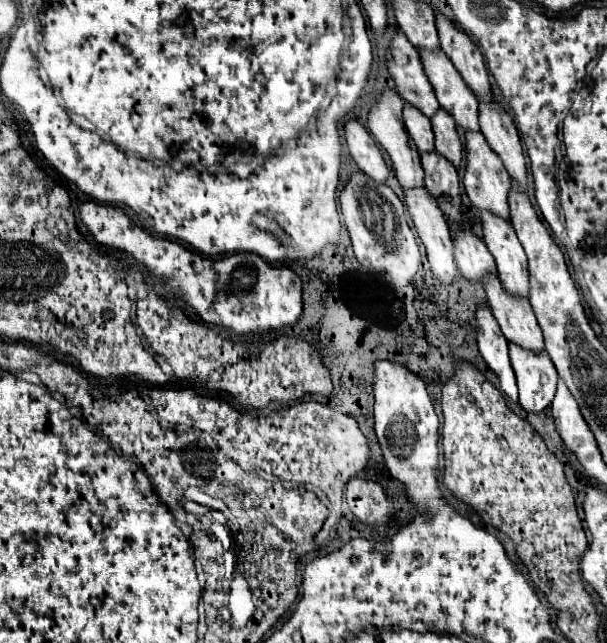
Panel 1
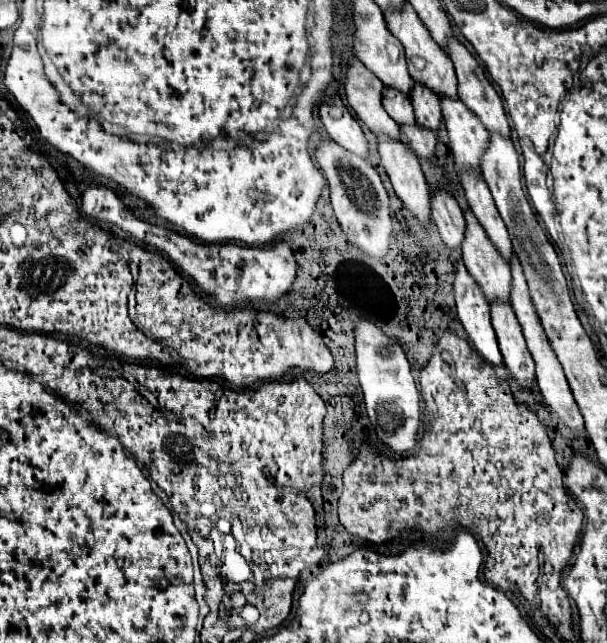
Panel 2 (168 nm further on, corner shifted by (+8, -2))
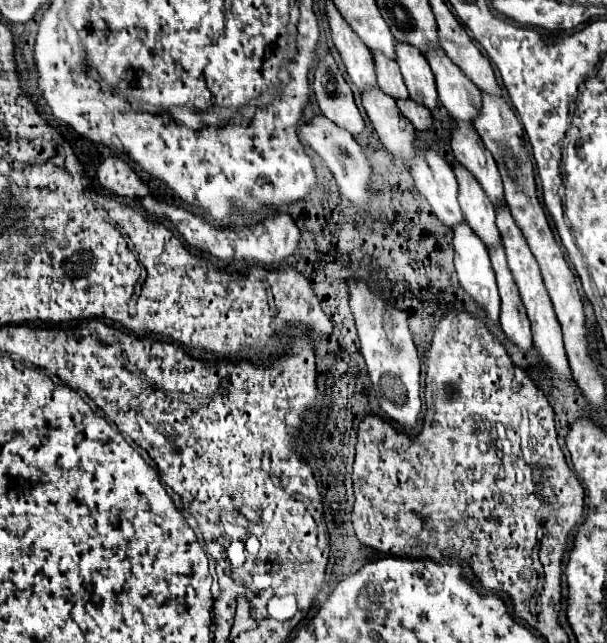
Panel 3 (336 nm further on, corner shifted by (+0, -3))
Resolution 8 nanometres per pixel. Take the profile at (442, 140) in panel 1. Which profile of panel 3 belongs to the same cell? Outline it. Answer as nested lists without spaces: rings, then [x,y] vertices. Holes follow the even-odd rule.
[[[395,40],[395,62],[401,68],[405,86],[409,90],[411,100],[417,100],[431,110],[437,106],[437,88],[433,72],[425,60],[425,56],[411,44]]]

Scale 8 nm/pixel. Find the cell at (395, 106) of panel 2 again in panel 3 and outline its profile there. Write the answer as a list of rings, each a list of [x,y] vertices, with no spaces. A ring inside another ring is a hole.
[[[373,52],[373,62],[375,62],[375,70],[377,70],[377,84],[383,92],[387,92],[393,98],[409,98],[409,92],[405,88],[403,76],[397,68],[397,62],[387,58],[381,52]]]

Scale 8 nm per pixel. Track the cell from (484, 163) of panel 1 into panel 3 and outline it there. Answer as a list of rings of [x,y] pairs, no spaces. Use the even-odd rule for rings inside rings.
[[[427,48],[425,58],[435,74],[439,102],[455,120],[473,122],[481,106],[479,88],[461,72],[461,68],[441,48]]]

